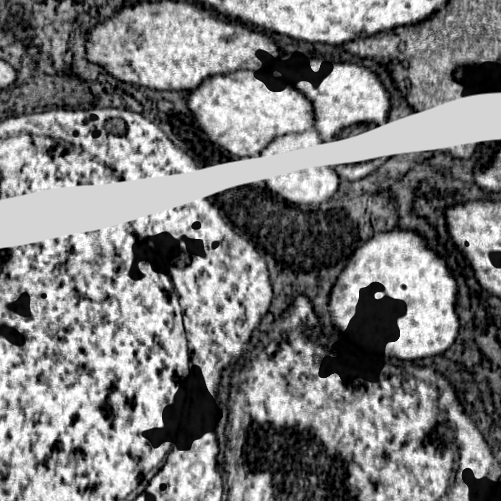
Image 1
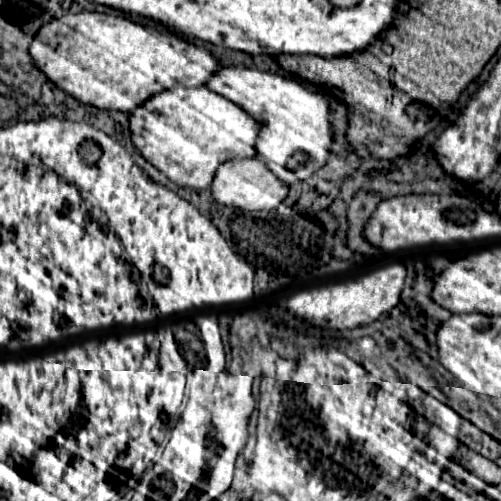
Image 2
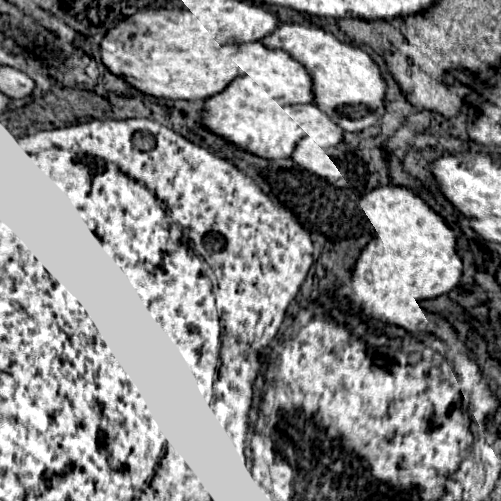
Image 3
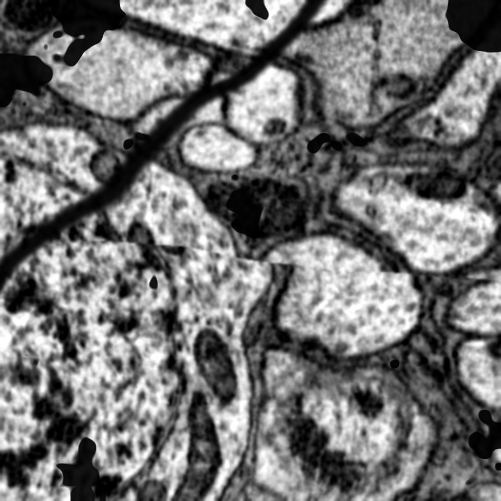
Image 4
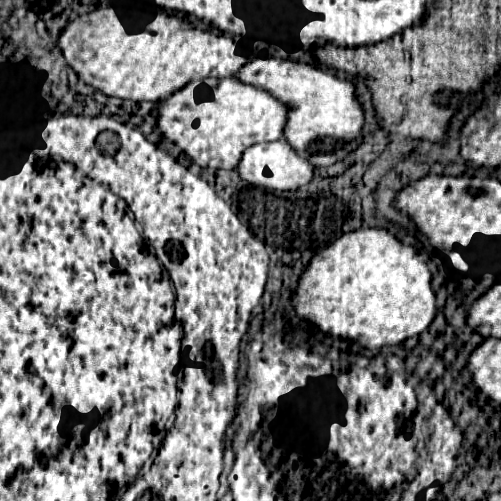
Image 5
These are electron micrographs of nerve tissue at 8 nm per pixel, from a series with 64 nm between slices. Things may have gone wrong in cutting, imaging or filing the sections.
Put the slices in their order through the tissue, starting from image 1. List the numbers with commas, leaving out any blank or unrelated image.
1, 3, 5, 2, 4

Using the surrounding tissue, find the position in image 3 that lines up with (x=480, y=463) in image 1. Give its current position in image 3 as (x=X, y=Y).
(x=490, y=396)

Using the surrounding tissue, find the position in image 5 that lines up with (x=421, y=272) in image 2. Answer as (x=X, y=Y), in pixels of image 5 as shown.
(x=441, y=301)

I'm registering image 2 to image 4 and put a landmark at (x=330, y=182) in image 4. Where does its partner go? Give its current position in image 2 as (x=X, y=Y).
(x=343, y=214)

